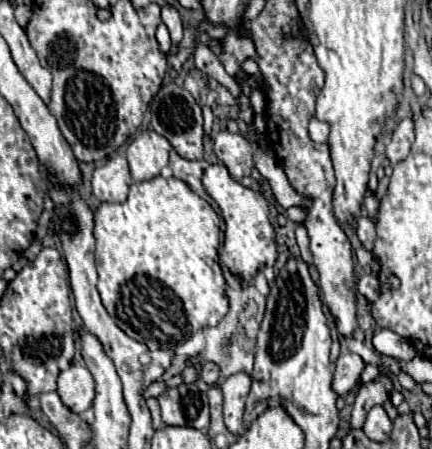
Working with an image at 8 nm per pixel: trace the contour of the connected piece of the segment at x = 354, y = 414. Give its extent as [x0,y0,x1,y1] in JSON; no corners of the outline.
[351,374,393,430]

